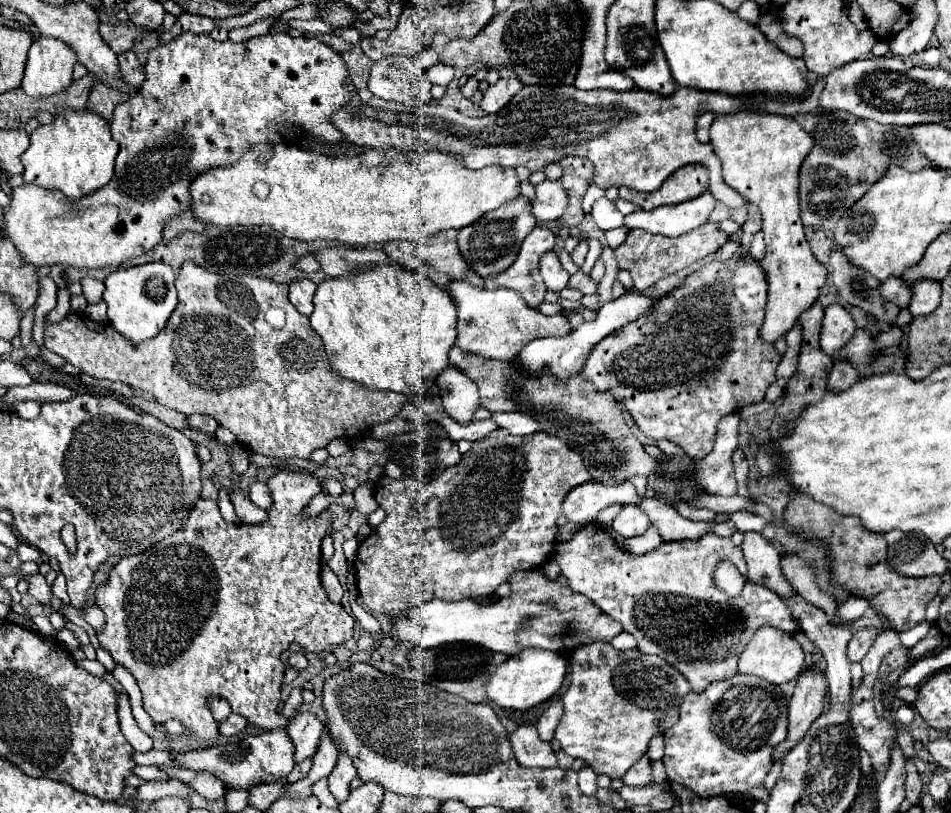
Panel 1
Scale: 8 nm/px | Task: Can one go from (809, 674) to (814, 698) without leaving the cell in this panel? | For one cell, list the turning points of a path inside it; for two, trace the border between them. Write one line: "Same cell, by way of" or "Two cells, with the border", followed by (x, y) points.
Same cell, by way of (812, 686)

